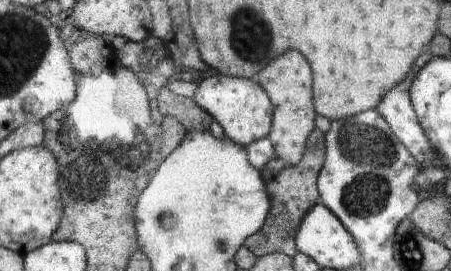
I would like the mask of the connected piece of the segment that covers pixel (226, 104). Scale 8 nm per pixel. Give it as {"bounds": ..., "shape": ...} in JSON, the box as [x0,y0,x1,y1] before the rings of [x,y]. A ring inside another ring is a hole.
{"bounds":[192,74,274,145],"shape":[[[213,74],[203,78],[196,86],[192,100],[205,110],[225,131],[227,140],[239,145],[250,145],[251,142],[269,137],[273,125],[274,106],[267,92],[255,79],[227,77]]]}

